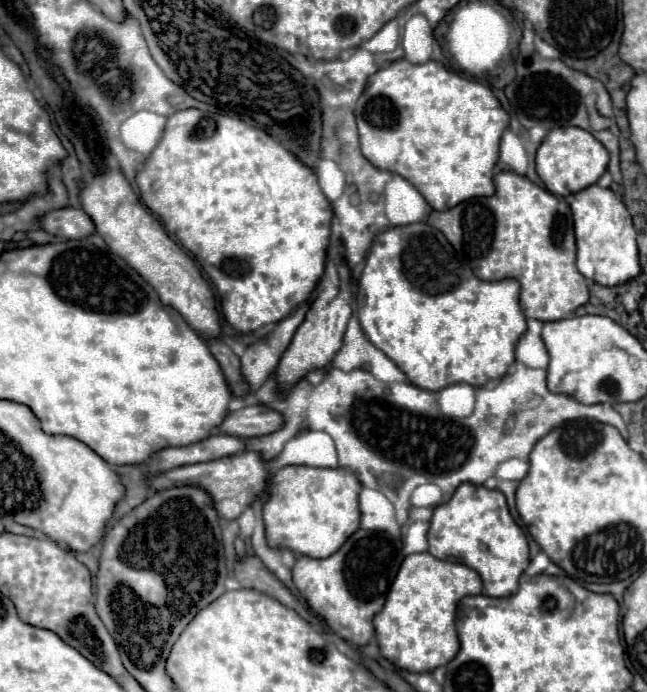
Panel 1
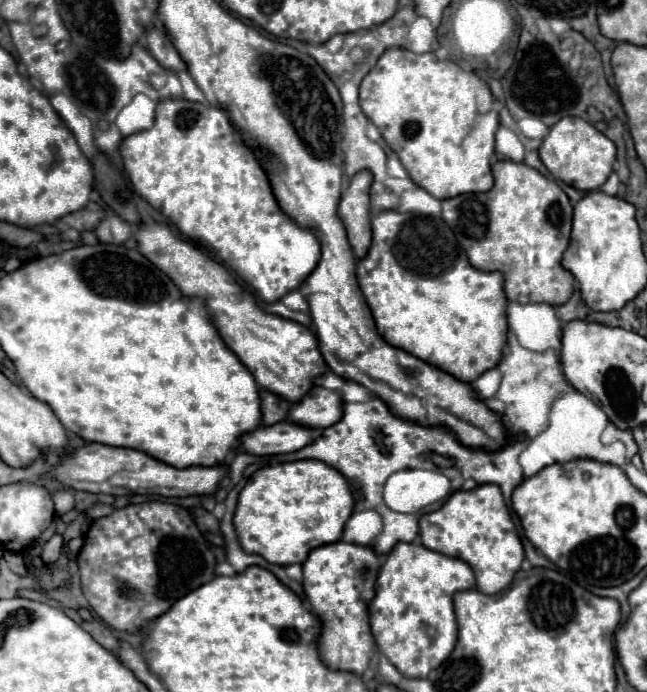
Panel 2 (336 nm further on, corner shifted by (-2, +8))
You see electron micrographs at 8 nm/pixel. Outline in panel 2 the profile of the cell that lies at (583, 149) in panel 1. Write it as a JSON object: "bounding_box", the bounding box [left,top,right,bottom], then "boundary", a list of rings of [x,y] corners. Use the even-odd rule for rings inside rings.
{"bounding_box":[538,116,616,192],"boundary":[[[566,116],[558,124],[554,124],[538,152],[540,152],[540,160],[556,180],[562,180],[584,192],[598,190],[608,180],[612,172],[612,164],[616,160],[614,142],[606,138],[602,132],[598,132],[586,120],[574,116]]]}

